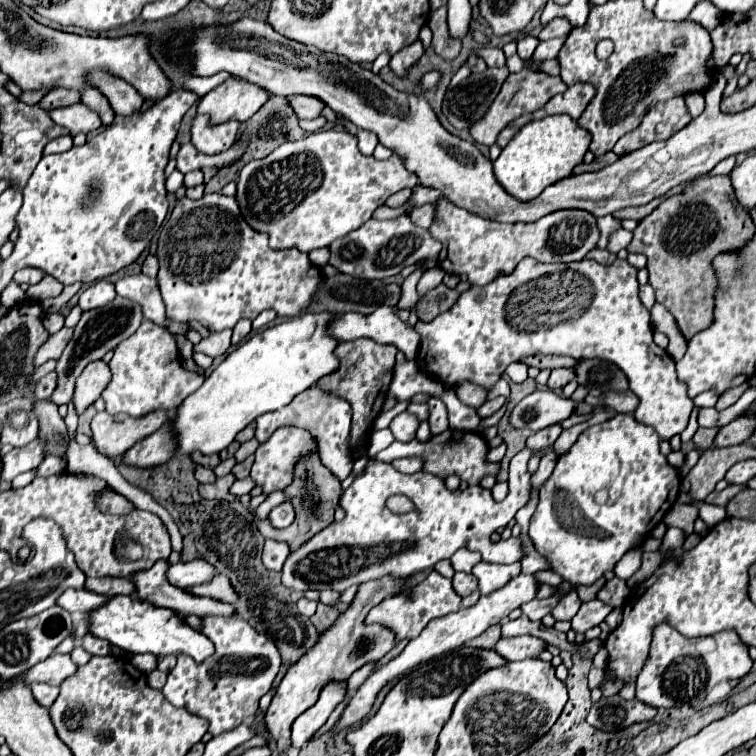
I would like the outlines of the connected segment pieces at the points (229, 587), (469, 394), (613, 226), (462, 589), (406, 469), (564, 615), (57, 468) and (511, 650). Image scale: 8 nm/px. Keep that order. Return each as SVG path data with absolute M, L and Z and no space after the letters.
M218 575L216 579L212 579L212 583L202 583L200 587L192 587L188 591L192 591L194 595L212 595L214 599L220 599L224 603L236 603L236 599L240 599L238 591L224 575Z
M466 383L464 387L458 389L458 399L464 405L470 405L470 407L478 409L486 401L486 391L482 387L472 387L472 383Z
M605 215L598 218L597 225L601 233L597 247L601 249L605 249L607 247L609 237L614 233L614 231L622 229L622 221L620 221L620 219L616 219L614 215Z
M456 571L454 577L452 577L452 585L454 585L454 589L456 589L458 595L466 597L466 595L470 595L472 591L478 589L478 579L476 579L472 573Z
M406 457L406 459L394 459L390 463L394 469L398 469L400 473L416 473L420 469L420 459L412 459L412 457Z
M572 591L572 595L564 597L564 599L562 599L562 601L556 605L556 611L552 611L552 615L554 615L556 619L562 619L562 621L570 621L570 619L572 619L572 617L578 613L580 605L582 605L580 597L576 595L576 591Z
M48 455L36 469L32 469L36 475L40 475L40 477L48 477L48 475L52 475L52 473L60 473L64 469L64 463L58 459L58 457L52 457L52 455Z
M512 637L500 639L494 649L508 661L520 661L538 657L542 651L546 651L546 645L538 637Z

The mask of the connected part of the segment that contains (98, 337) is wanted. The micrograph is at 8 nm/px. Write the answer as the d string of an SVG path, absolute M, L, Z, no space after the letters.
M116 297L110 305L112 307L106 305L106 307L84 311L80 323L74 327L74 337L68 343L68 347L64 349L62 357L58 359L58 367L56 367L60 379L58 379L56 391L50 397L56 405L62 405L62 403L70 401L70 397L74 393L74 381L76 381L76 377L80 375L80 371L90 361L102 359L110 349L114 349L120 341L128 339L140 327L140 323L142 323L142 311L140 311L138 303L132 303L130 299L124 299L124 297Z

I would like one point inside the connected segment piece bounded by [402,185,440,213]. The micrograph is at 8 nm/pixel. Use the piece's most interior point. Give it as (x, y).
(420, 195)

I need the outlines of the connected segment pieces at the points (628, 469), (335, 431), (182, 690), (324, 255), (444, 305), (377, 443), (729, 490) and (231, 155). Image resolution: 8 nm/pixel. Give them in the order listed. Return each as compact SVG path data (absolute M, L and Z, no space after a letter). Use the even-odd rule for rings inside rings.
M618 413L616 417L582 431L570 451L558 457L552 475L540 487L540 503L530 519L530 539L538 553L546 557L550 571L572 585L592 585L604 577L606 571L612 571L626 551L644 543L652 529L664 519L666 511L676 503L678 493L680 471L660 453L660 435L656 435L656 429L638 423L630 413ZM598 489L608 491L608 501L604 505L594 503L594 493Z
M308 389L300 395L296 395L292 399L292 403L284 405L282 409L278 411L272 411L272 413L264 413L256 419L258 427L256 427L256 439L260 443L264 443L278 427L282 425L296 425L296 427L302 427L306 431L314 431L314 437L318 441L318 447L320 447L320 461L330 469L334 471L334 475L338 475L338 479L346 479L352 471L352 465L354 461L350 459L350 453L348 453L348 435L350 435L350 417L352 417L352 409L350 405L334 395L324 395L320 389Z
M240 617L202 621L202 633L216 645L216 653L200 665L196 665L194 659L188 659L188 655L180 655L176 667L168 673L162 693L174 707L184 707L190 713L208 719L208 731L220 735L232 731L258 711L258 701L272 687L282 659L274 641L260 635Z
M328 247L315 249L309 253L310 260L318 267L328 264L330 251Z
M440 283L424 299L418 301L418 317L424 321L434 319L438 313L444 313L448 307L452 307L452 303L458 299L458 295L460 293L456 289L450 289L444 283Z
M380 429L380 431L374 431L372 437L370 437L370 447L368 447L368 457L380 453L382 449L386 449L390 443L394 441L390 429Z
M728 485L724 491L712 491L708 497L706 497L706 503L712 503L712 505L722 505L726 507L728 501L738 495L744 487L736 487L736 485Z
M236 141L228 151L222 151L220 155L204 155L204 153L196 151L196 147L192 143L186 143L178 151L176 167L182 173L188 173L192 169L204 169L204 167L222 167L222 165L228 165L234 159L238 159L242 153L244 153L244 143L240 143L240 141Z

